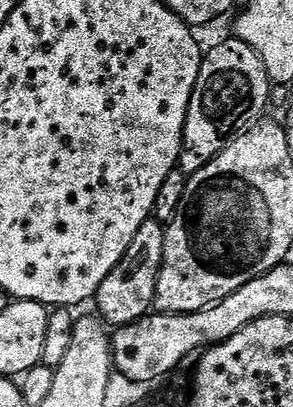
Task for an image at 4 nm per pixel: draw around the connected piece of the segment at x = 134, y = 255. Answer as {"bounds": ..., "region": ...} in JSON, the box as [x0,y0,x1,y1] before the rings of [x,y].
{"bounds":[94,218,165,325],"region":[[[149,218],[142,226],[138,226],[130,246],[126,246],[126,254],[122,254],[118,266],[114,266],[114,270],[106,274],[102,286],[98,286],[94,297],[95,311],[105,325],[134,323],[136,319],[142,319],[153,311],[156,283],[164,261],[164,229],[165,225],[155,218]]]}

